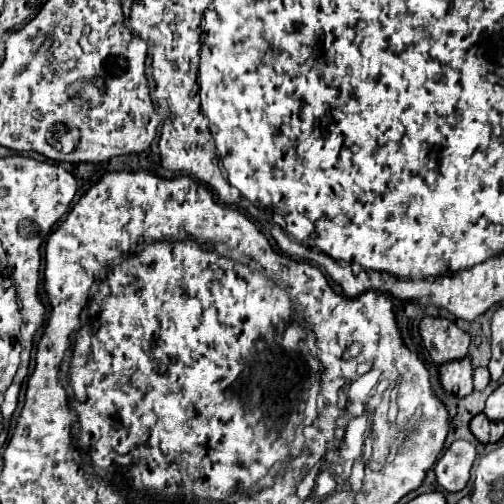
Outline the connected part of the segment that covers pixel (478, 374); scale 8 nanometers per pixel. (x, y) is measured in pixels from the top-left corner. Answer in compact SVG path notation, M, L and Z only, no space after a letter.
M474 368L474 388L484 390L490 382L490 372L488 368Z

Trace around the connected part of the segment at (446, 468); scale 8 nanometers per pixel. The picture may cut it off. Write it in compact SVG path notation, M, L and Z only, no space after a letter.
M456 440L436 462L434 472L438 484L448 492L460 492L470 478L470 468L476 458L476 448L466 440Z

